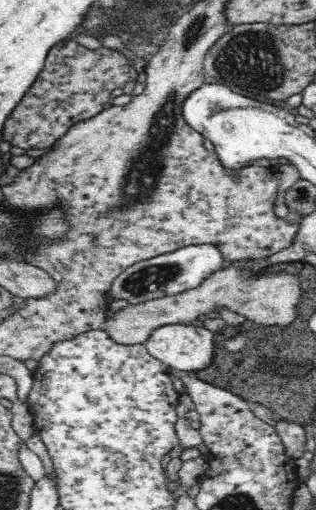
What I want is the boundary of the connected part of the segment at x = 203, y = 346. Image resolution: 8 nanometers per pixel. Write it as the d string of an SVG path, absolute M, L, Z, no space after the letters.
M162 325L154 329L152 335L143 343L150 355L162 361L172 370L193 373L212 367L214 361L214 332L205 327L193 325Z

